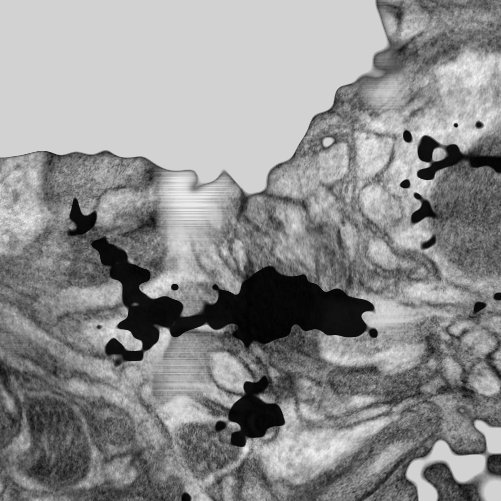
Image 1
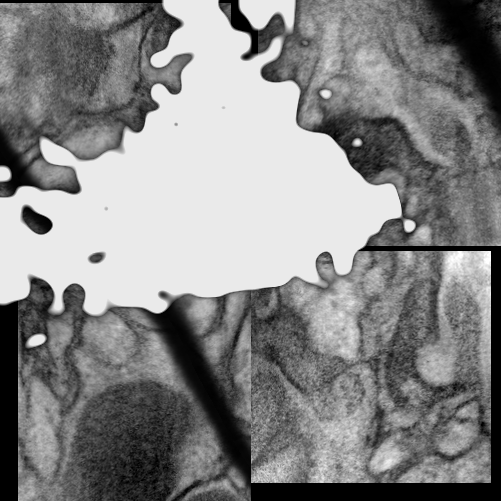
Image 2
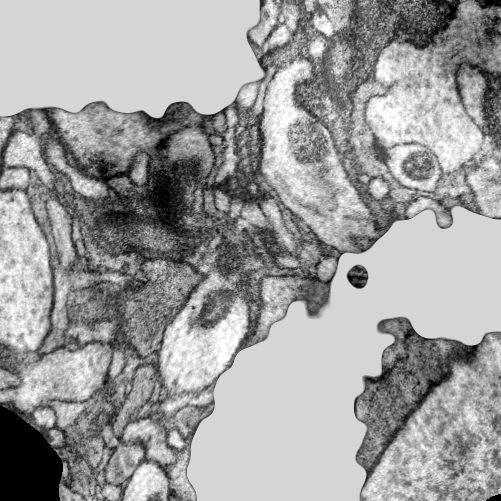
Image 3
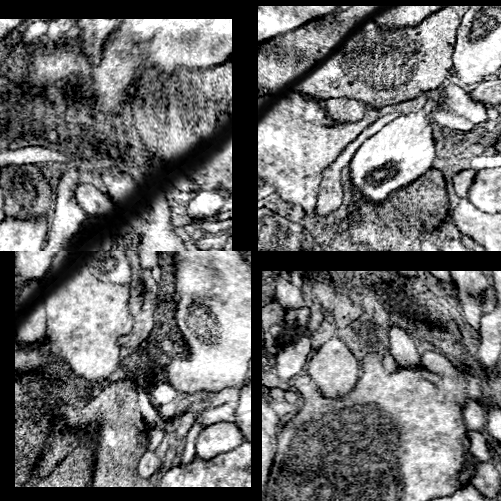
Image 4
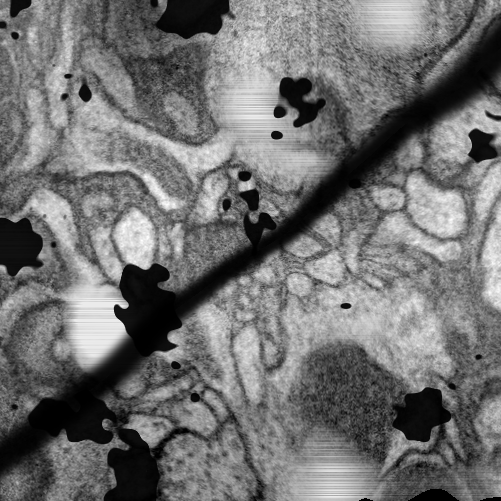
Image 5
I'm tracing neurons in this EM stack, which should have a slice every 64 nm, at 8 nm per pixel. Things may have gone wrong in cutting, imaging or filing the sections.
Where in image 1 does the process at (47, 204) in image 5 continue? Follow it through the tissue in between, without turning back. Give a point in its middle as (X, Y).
(205, 440)

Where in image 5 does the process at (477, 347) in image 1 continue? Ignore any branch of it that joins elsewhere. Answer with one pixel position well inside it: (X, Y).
(192, 415)

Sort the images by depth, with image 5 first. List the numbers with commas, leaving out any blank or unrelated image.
5, 1, 2, 4, 3

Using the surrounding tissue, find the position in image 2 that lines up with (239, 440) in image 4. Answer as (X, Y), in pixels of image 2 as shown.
(27, 473)

